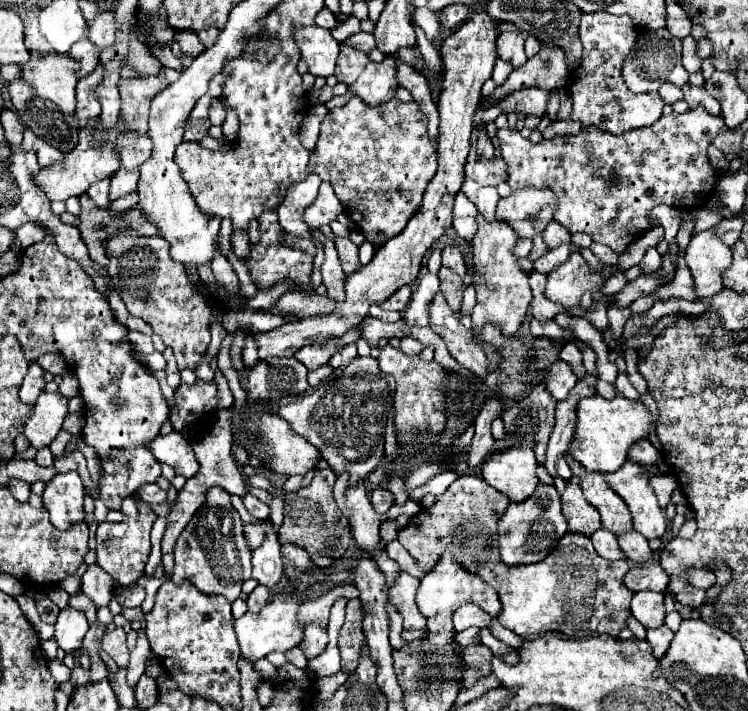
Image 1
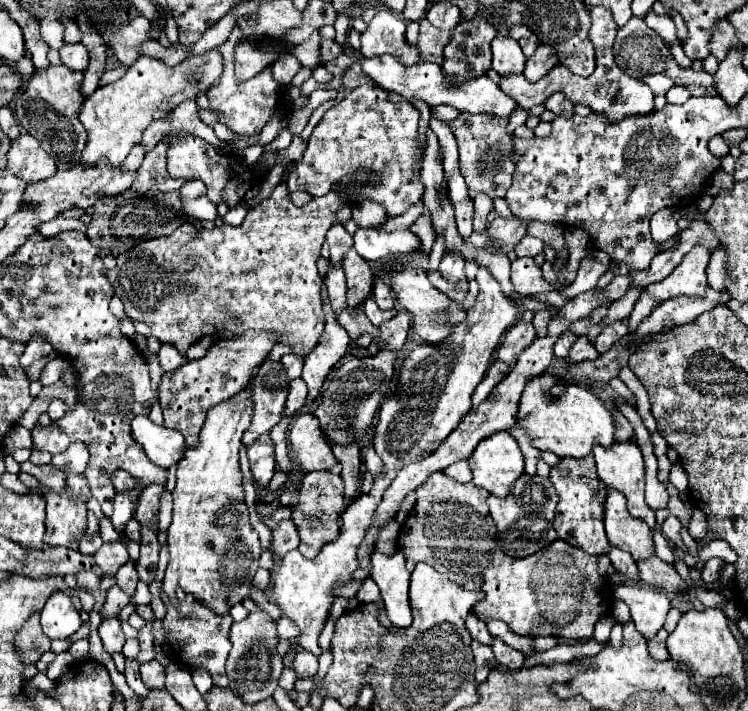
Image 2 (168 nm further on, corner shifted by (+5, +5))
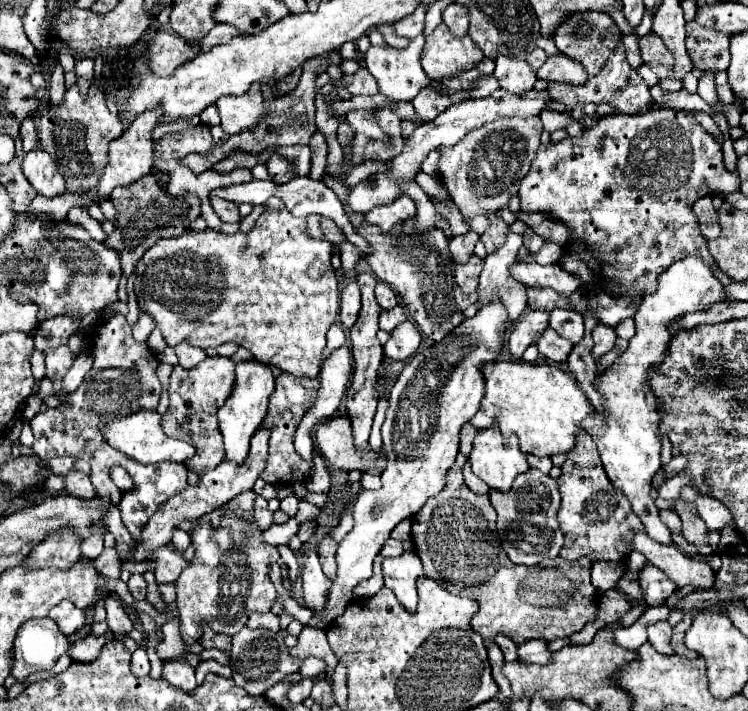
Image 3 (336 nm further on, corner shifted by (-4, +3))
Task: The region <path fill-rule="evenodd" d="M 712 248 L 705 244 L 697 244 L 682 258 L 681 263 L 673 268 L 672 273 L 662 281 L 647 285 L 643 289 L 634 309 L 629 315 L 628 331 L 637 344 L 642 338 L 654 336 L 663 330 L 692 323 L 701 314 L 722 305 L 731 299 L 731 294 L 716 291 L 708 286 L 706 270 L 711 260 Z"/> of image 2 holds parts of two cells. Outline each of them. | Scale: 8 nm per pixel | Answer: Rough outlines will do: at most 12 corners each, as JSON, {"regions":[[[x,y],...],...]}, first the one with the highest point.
{"regions":[[[697,244],[662,281],[643,289],[628,331],[662,301],[704,297],[712,248]],[[708,286],[704,297],[662,301],[632,333],[642,338],[692,323],[731,299]]]}

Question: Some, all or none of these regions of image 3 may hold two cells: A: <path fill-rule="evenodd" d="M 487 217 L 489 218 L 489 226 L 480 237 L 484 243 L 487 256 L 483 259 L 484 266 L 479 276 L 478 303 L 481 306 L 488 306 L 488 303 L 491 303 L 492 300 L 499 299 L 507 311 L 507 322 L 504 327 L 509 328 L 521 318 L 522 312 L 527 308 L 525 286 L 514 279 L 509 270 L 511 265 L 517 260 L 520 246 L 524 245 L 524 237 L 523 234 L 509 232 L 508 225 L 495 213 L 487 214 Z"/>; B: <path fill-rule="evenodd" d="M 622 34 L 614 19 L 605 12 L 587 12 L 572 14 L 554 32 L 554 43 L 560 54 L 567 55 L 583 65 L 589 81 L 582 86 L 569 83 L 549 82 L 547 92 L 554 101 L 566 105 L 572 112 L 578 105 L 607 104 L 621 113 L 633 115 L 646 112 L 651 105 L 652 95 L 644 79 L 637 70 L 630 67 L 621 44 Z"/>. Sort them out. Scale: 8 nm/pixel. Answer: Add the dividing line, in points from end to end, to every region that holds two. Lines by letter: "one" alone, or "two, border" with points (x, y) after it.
A: two, border (509, 232), (499, 248), (487, 255)
B: two, border (619, 42), (596, 74), (589, 78)

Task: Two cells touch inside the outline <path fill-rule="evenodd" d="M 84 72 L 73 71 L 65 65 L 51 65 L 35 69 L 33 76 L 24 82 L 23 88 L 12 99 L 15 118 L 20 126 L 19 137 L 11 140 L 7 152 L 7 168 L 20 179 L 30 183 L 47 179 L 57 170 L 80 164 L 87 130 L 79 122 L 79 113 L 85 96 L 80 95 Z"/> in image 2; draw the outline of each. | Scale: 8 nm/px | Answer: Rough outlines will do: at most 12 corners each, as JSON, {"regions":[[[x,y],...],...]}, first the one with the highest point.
{"regions":[[[35,69],[12,99],[58,170],[80,164],[84,72]],[[27,132],[11,140],[6,167],[28,184],[57,162]]]}

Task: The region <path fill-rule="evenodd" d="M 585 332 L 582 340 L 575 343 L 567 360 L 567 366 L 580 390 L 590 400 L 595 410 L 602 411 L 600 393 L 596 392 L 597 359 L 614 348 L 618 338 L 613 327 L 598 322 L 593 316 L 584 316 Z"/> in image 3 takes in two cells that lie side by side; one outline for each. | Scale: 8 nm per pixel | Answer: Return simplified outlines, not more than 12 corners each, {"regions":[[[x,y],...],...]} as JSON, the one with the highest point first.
{"regions":[[[584,316],[585,332],[575,343],[567,366],[595,410],[602,411],[596,392],[597,360],[592,331],[598,319]],[[598,322],[592,331],[593,357],[597,360],[614,348],[618,335]]]}

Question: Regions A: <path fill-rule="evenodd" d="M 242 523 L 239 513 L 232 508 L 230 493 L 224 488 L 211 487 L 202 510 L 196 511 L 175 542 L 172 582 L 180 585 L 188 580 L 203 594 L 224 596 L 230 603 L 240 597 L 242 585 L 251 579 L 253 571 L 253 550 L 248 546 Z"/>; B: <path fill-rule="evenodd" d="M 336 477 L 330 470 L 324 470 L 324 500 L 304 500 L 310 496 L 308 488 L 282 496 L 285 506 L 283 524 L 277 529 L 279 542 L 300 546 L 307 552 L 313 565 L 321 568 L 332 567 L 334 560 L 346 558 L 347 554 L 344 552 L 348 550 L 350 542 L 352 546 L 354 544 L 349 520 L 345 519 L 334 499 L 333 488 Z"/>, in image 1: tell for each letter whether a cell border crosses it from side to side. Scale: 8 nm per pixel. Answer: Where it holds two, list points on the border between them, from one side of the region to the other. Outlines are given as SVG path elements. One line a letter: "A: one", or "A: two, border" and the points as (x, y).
A: one
B: one

